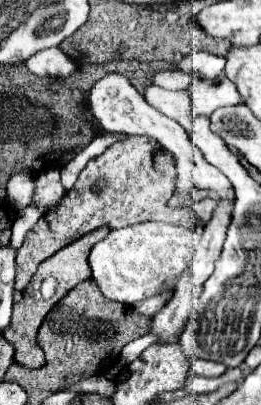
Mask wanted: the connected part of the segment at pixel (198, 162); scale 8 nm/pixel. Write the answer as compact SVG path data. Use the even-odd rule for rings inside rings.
M107 74L103 76L93 88L91 88L91 108L93 114L97 116L97 120L101 122L101 126L107 132L117 132L117 134L145 134L151 136L155 140L159 140L159 144L163 148L169 148L169 152L175 156L177 160L177 192L187 194L199 188L207 188L213 192L215 198L229 198L229 190L227 190L227 176L213 168L199 152L199 148L195 148L195 144L189 140L187 132L181 128L179 122L167 118L165 114L161 114L159 110L155 110L151 104L147 104L147 100L133 88L133 84L127 80L127 76L123 74Z

